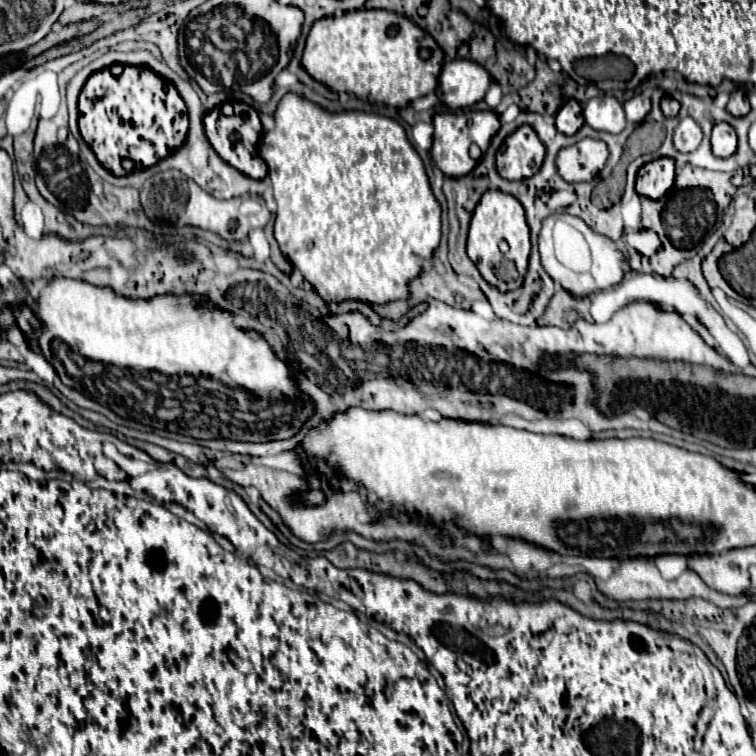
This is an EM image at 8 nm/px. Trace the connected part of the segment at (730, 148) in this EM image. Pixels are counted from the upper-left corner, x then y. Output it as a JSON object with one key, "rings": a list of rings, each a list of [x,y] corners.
{"rings":[[[717,123],[711,133],[711,149],[717,157],[729,157],[737,149],[737,135],[731,125]]]}

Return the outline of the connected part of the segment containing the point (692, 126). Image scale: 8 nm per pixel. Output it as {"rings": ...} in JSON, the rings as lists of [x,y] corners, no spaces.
{"rings":[[[685,117],[685,119],[681,119],[681,123],[675,129],[673,145],[679,153],[691,153],[701,143],[701,137],[703,137],[701,127],[691,117]]]}

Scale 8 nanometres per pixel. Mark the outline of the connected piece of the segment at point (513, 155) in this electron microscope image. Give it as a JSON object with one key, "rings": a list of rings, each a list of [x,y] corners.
{"rings":[[[529,125],[515,129],[499,147],[495,163],[501,177],[521,181],[539,171],[545,157],[545,147]]]}

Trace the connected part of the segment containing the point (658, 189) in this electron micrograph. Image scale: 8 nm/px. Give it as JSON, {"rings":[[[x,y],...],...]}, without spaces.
{"rings":[[[657,157],[639,169],[635,191],[643,197],[659,199],[673,187],[673,179],[675,179],[673,159]]]}

